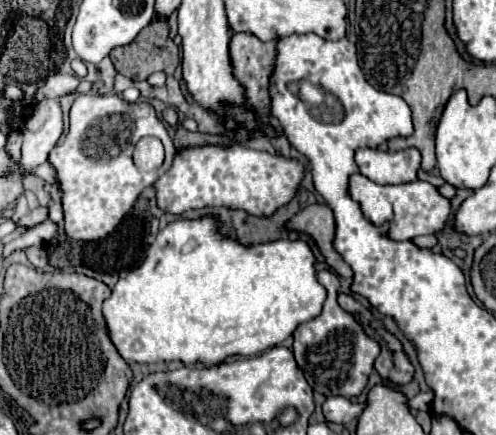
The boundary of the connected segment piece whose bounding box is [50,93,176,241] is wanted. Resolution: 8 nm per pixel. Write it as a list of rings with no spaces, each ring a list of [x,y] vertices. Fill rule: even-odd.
[[[84,93],[76,97],[70,109],[70,131],[62,143],[58,143],[50,153],[50,163],[58,171],[58,181],[68,195],[74,195],[64,205],[64,229],[68,237],[82,241],[98,241],[104,239],[130,211],[138,195],[150,187],[158,175],[158,171],[140,171],[132,163],[134,145],[142,137],[158,137],[164,143],[166,159],[162,169],[168,171],[176,149],[170,141],[166,127],[156,117],[156,111],[150,103],[126,103],[116,95],[90,95]],[[96,183],[96,185],[94,185]],[[84,231],[94,231],[96,235],[88,235]]]

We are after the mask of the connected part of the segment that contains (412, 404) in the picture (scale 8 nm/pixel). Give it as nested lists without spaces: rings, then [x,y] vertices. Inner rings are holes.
[[[432,391],[418,393],[416,397],[412,397],[412,399],[406,401],[406,405],[410,409],[416,409],[416,411],[430,411],[430,403],[432,403]]]

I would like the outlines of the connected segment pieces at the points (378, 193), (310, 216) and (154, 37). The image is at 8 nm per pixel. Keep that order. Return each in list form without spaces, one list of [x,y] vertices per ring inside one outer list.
[[[356,173],[350,177],[350,195],[360,203],[366,219],[370,219],[376,225],[382,225],[384,221],[388,221],[390,223],[390,237],[396,241],[436,233],[444,227],[444,223],[450,215],[450,201],[446,197],[442,197],[430,183],[424,183],[424,181],[412,181],[412,183],[402,183],[402,185],[378,185],[378,183],[370,181],[368,177]]]
[[[318,203],[308,205],[302,211],[298,211],[284,227],[286,231],[300,231],[310,235],[318,245],[320,253],[324,255],[326,263],[330,265],[330,269],[340,277],[352,277],[352,269],[332,247],[336,223],[334,223],[332,209],[328,205],[318,205]]]
[[[154,19],[146,29],[142,29],[142,33],[130,45],[116,47],[110,53],[110,59],[120,75],[126,75],[134,81],[144,81],[154,71],[164,71],[166,75],[172,75],[180,63],[180,51],[174,45],[174,41],[168,37],[168,23]]]

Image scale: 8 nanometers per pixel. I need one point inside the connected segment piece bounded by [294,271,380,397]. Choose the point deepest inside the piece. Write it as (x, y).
(337, 357)

